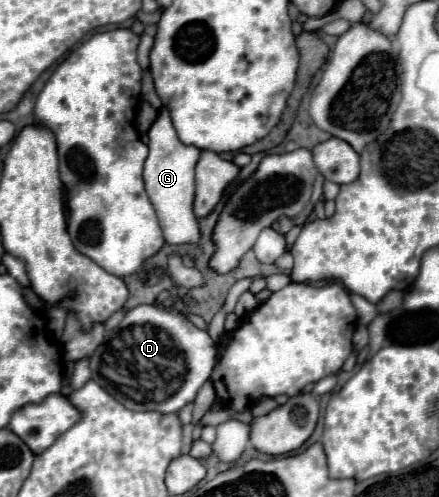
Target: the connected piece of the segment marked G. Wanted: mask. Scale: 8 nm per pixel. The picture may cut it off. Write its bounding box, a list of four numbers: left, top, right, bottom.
[144,108,200,246]

